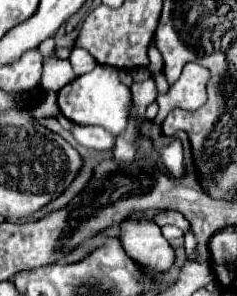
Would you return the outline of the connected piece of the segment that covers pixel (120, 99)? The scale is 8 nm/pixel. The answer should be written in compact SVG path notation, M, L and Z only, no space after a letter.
M98 64L92 72L78 76L74 82L70 82L68 86L64 86L58 92L58 106L60 112L74 124L80 126L102 126L108 132L112 132L114 136L118 136L126 124L128 124L128 112L130 112L130 90L128 86L124 86L118 78L118 70L110 68L110 66L102 66Z

